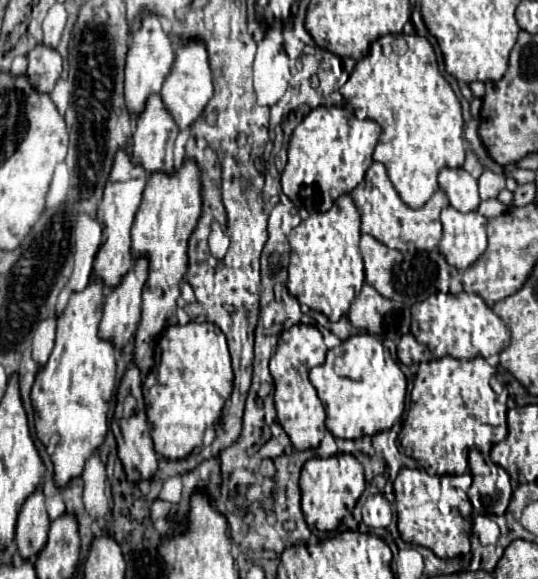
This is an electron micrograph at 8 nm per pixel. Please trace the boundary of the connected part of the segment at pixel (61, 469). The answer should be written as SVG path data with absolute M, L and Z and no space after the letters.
M91 279L85 291L71 295L69 305L65 307L63 315L57 319L57 339L51 357L47 365L39 371L31 391L31 401L35 409L35 433L37 439L45 445L49 459L53 461L55 467L53 481L57 487L69 485L71 479L83 473L85 461L97 453L97 449L101 447L107 435L107 411L109 411L109 401L113 397L113 385L115 385L115 347L97 335L101 309L103 309L101 281Z

